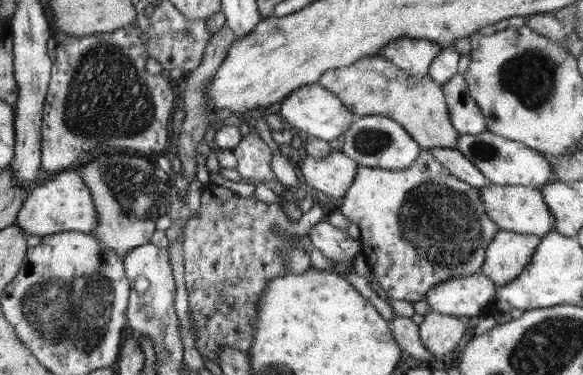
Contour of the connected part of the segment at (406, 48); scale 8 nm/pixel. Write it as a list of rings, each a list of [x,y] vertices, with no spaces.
[[[403,36],[390,43],[381,53],[381,57],[396,64],[403,72],[415,80],[429,78],[431,62],[442,52],[443,48],[431,40],[407,38]]]

